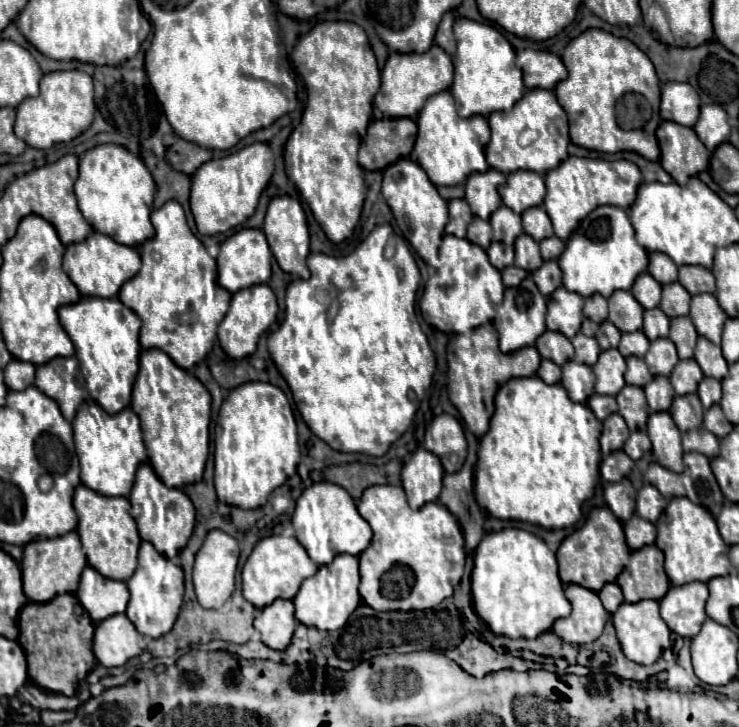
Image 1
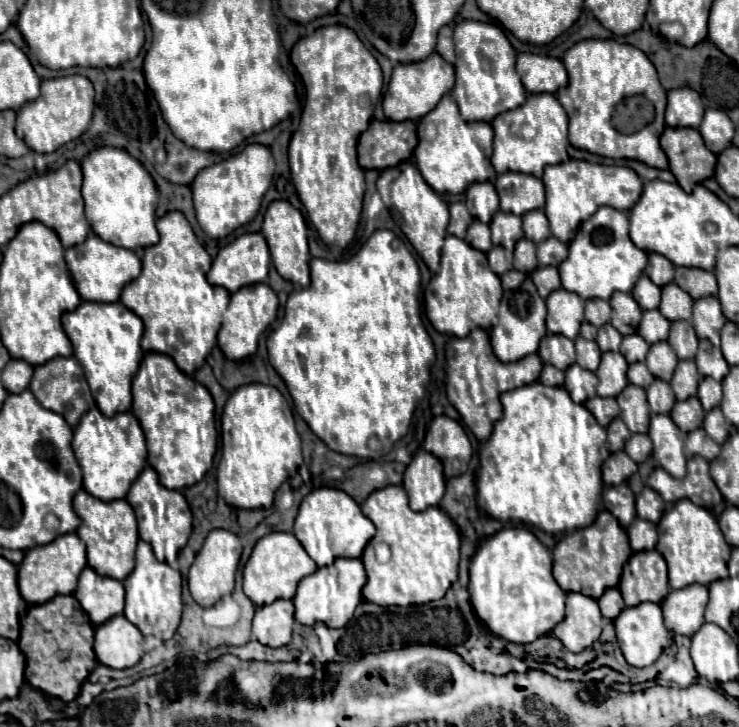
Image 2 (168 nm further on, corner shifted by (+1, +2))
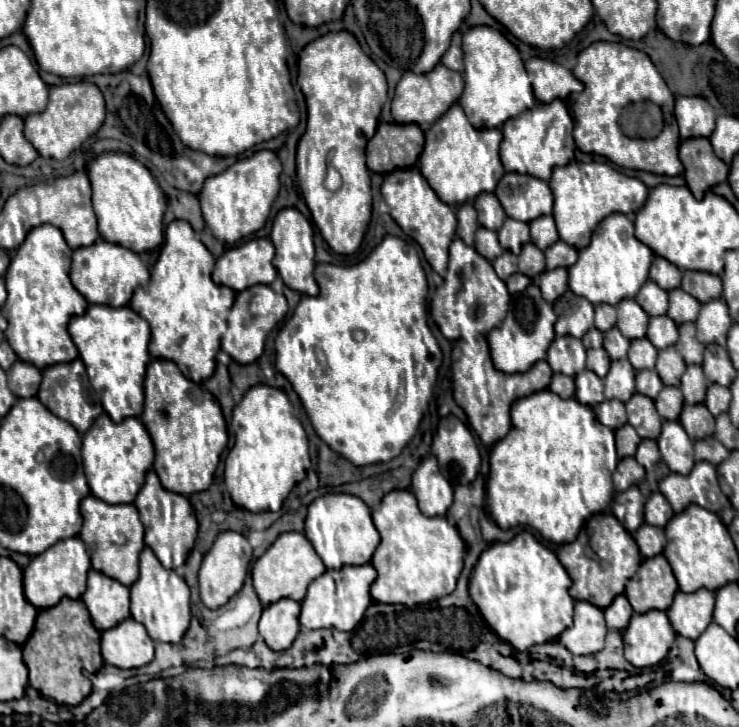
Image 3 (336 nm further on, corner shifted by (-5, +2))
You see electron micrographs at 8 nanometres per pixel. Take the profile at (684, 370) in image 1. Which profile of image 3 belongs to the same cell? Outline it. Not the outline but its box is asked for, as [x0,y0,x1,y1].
[680,365,708,405]

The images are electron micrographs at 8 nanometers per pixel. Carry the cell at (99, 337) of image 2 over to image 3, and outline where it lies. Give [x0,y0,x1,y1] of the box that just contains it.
[68,305,150,423]

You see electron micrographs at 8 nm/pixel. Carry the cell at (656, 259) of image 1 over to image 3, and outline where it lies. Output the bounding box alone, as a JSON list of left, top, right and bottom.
[650,257,682,291]

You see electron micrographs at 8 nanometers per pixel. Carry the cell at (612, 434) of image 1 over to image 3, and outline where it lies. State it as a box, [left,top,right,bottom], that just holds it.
[614,425,642,457]

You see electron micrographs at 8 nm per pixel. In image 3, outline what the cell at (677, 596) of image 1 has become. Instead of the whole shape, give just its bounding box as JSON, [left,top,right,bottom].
[666,589,714,641]

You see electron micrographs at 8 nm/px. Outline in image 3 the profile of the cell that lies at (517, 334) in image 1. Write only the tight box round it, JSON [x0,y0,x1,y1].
[486,283,556,373]

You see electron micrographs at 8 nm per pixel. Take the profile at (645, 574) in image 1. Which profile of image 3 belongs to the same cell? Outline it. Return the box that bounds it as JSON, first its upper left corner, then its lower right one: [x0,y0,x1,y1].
[636,555,678,611]

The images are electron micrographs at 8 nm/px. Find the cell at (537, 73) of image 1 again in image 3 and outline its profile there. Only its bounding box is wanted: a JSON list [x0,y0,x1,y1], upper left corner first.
[526,57,584,103]

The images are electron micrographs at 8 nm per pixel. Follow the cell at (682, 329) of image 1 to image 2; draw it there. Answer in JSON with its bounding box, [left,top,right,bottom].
[668,321,698,359]

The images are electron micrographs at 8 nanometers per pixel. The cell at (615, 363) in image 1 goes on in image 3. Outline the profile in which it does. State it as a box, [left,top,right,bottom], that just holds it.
[604,359,634,401]

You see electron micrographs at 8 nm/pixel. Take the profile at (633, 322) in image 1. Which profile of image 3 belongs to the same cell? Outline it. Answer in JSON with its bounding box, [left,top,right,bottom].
[616,299,648,339]

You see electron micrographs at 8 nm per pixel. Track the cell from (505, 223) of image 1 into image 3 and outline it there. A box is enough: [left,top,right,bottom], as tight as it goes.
[498,217,530,255]

